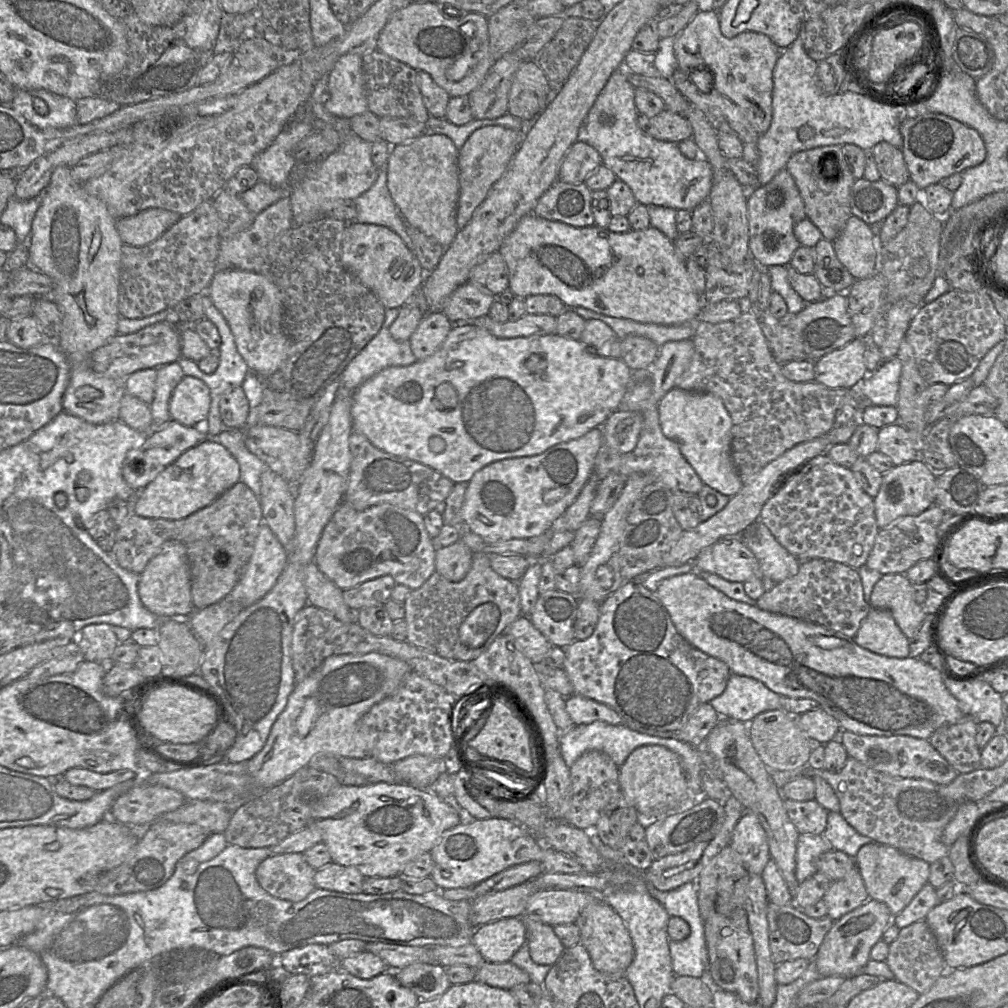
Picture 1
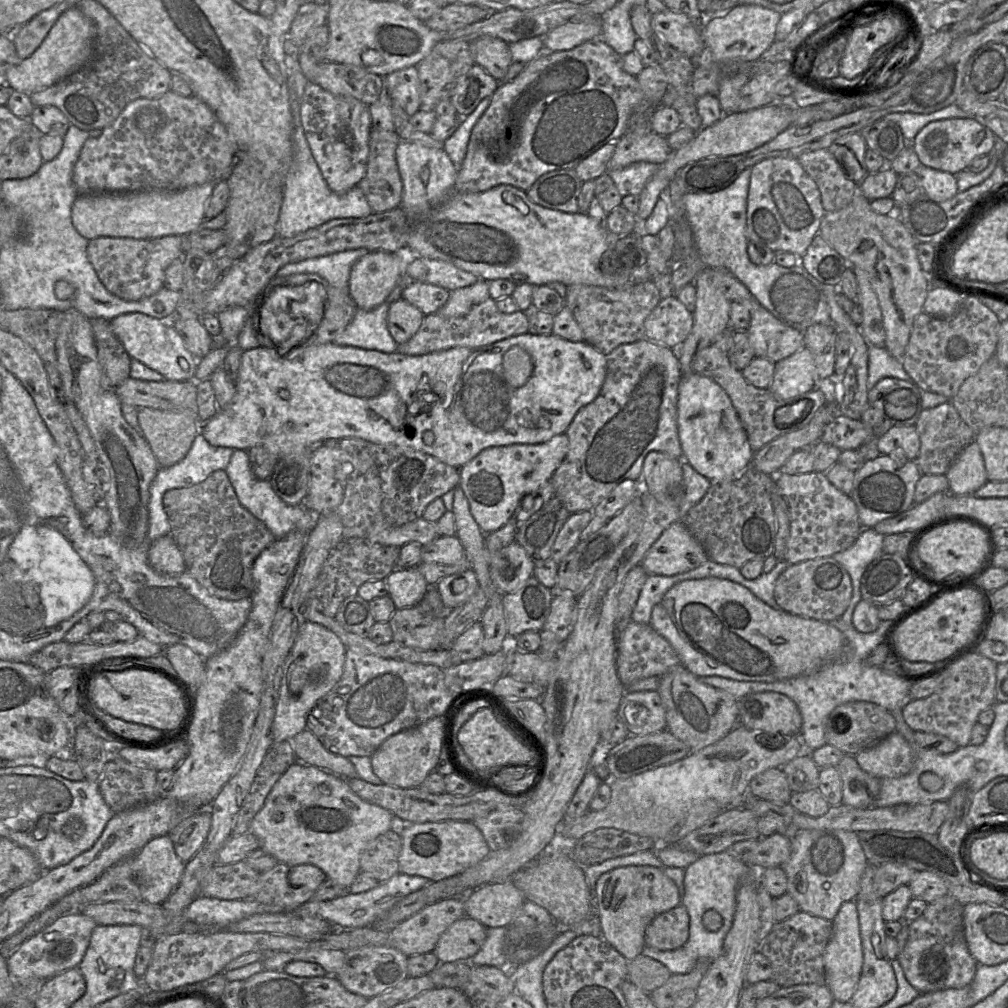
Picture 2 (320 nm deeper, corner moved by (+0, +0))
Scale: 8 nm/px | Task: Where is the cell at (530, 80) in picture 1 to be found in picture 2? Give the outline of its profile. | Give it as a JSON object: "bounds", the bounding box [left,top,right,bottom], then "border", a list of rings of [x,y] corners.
{"bounds":[470,36,513,83],"border":[[[482,36],[470,42],[470,50],[475,64],[500,83],[504,82],[508,68],[513,62],[509,44],[499,38]]]}

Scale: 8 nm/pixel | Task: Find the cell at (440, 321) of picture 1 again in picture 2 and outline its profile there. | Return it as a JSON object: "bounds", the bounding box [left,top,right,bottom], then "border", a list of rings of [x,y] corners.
{"bounds":[388,299,425,344],"border":[[[399,299],[391,303],[388,315],[388,330],[399,344],[407,342],[412,338],[420,328],[425,315],[414,305]]]}

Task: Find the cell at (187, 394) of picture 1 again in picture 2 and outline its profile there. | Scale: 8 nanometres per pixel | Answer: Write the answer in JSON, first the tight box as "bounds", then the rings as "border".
{"bounds":[110,313,198,381],"border":[[[130,313],[113,319],[110,326],[131,359],[158,372],[167,381],[194,380],[198,360],[187,350],[180,334],[169,321],[161,321],[141,313]]]}

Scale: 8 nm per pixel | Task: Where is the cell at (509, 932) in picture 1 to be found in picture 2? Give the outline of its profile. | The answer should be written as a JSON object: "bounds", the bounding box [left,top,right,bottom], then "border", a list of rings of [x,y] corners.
{"bounds":[432,916,487,963],"border":[[[463,916],[452,923],[440,936],[432,952],[440,963],[467,961],[485,942],[486,930],[487,927],[479,921]]]}

